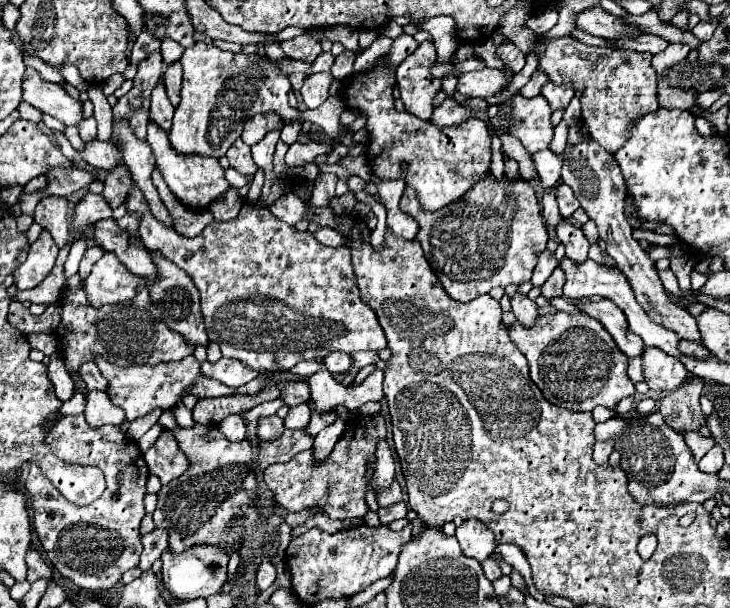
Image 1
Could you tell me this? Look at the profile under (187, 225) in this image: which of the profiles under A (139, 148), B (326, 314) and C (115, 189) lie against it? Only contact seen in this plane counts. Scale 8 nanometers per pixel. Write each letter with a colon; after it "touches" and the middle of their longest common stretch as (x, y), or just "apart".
A: touches (160, 197)
B: touches (191, 236)
C: apart

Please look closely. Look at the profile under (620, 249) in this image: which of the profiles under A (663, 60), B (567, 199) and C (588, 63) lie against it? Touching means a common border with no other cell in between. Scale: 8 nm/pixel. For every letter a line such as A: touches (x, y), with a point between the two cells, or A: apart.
A: apart
B: touches (572, 192)
C: touches (600, 145)

